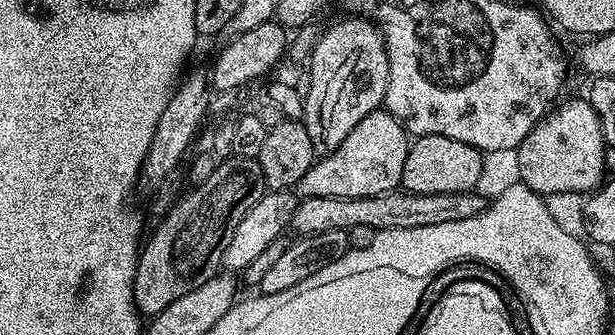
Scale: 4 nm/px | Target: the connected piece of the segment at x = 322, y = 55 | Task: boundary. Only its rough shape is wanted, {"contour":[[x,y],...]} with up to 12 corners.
{"contour":[[344,17],[312,47],[304,127],[317,156],[384,102],[384,37]]}

